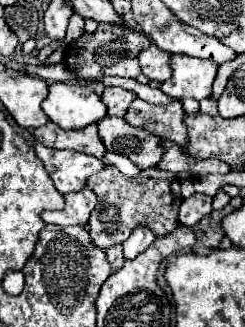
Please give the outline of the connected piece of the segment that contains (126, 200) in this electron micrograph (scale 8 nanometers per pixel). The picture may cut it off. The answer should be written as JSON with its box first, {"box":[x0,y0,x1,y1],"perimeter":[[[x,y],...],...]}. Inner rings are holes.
{"box":[88,165,182,249],"perimeter":[[[110,165],[108,169],[94,173],[88,179],[88,185],[98,195],[98,205],[88,221],[88,233],[100,249],[108,249],[112,245],[124,243],[130,231],[138,223],[148,225],[154,231],[154,235],[164,235],[178,227],[178,207],[182,203],[182,197],[180,197],[180,181],[174,173],[152,167],[146,169],[144,175],[132,179],[122,175],[116,167]],[[172,181],[174,181],[174,199],[172,199]],[[172,203],[174,203],[174,211],[172,211]]]}

